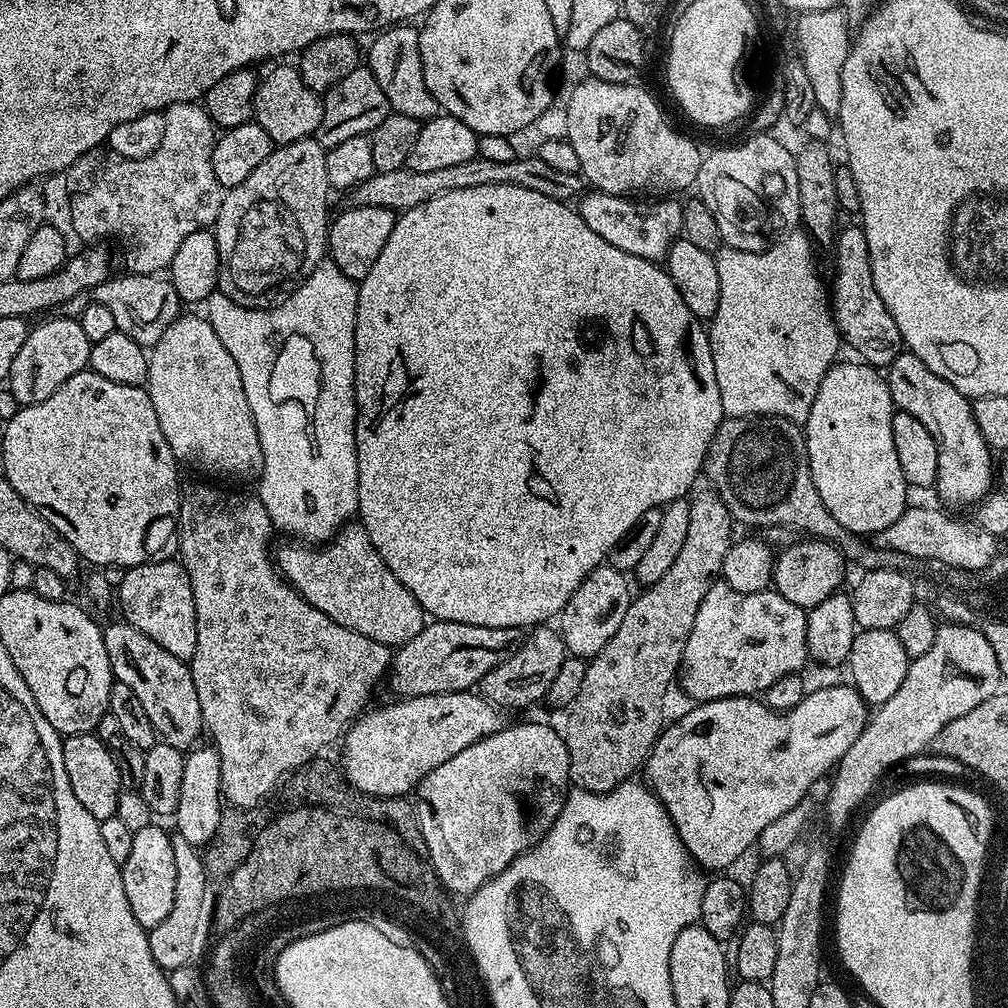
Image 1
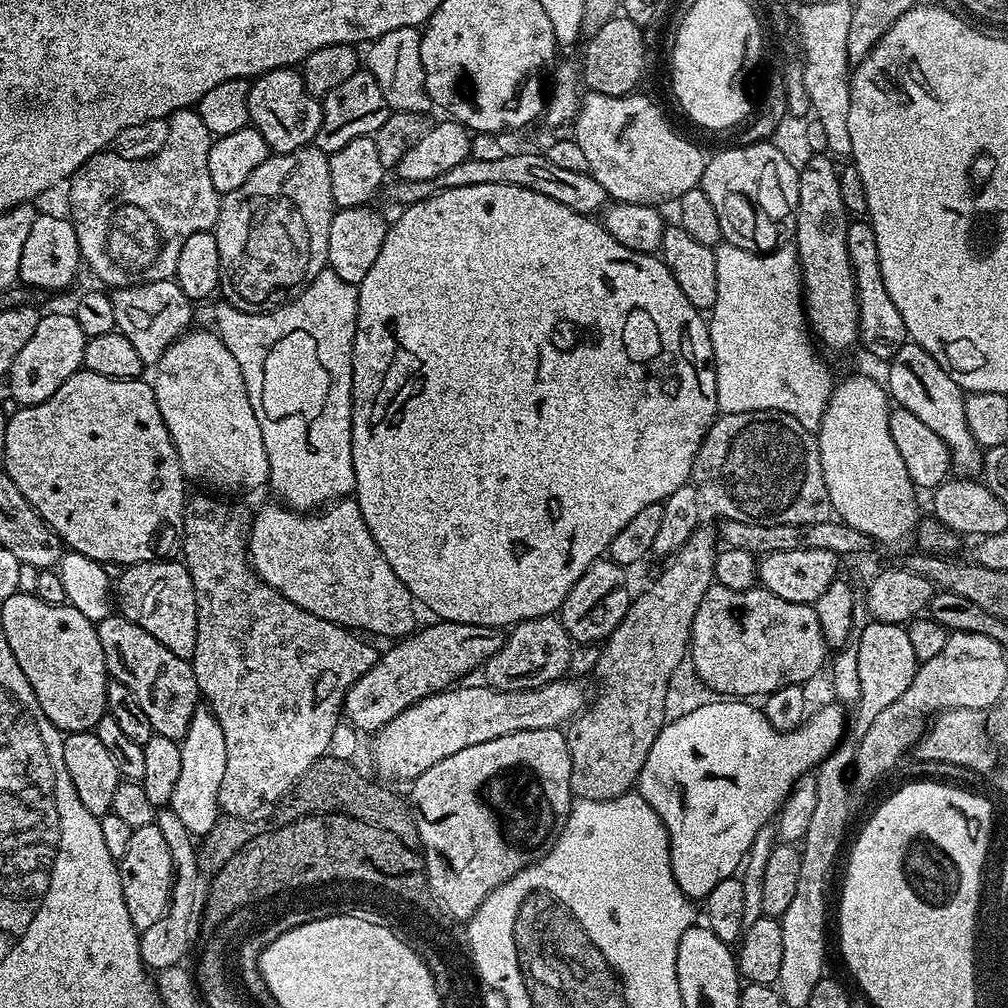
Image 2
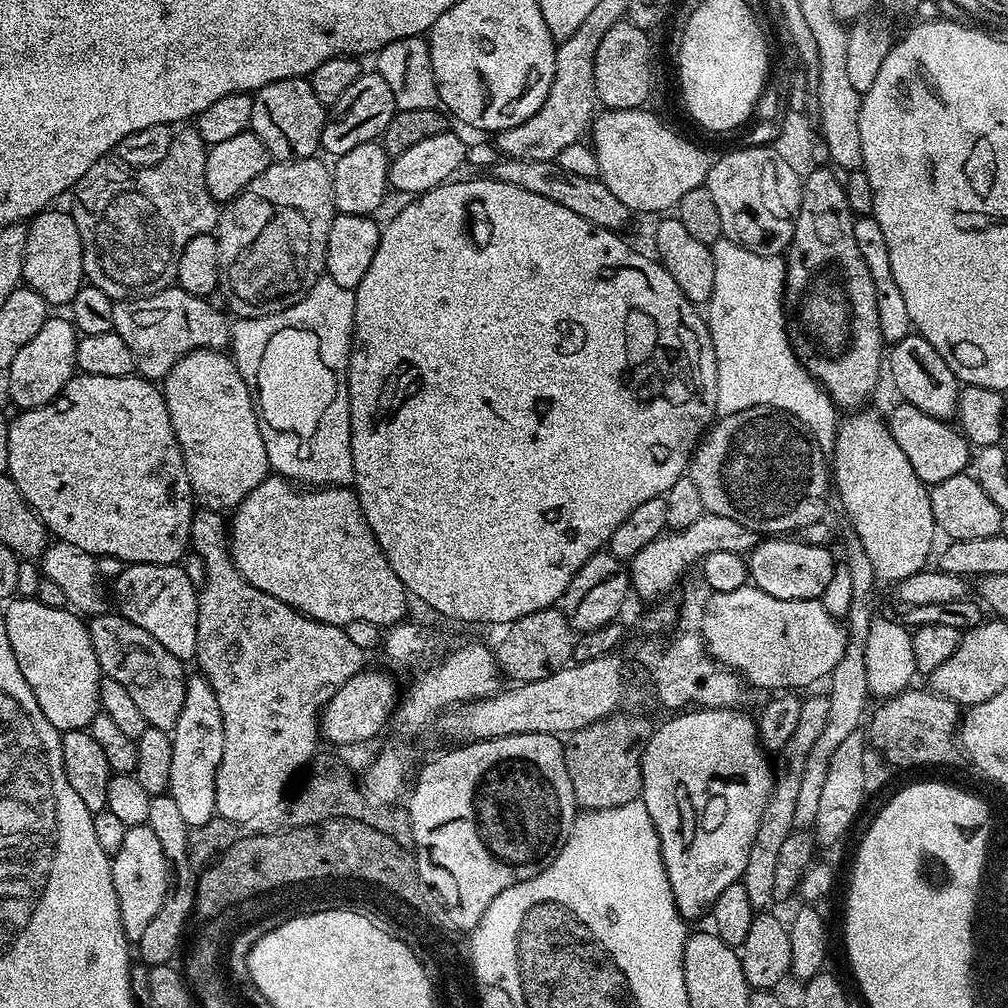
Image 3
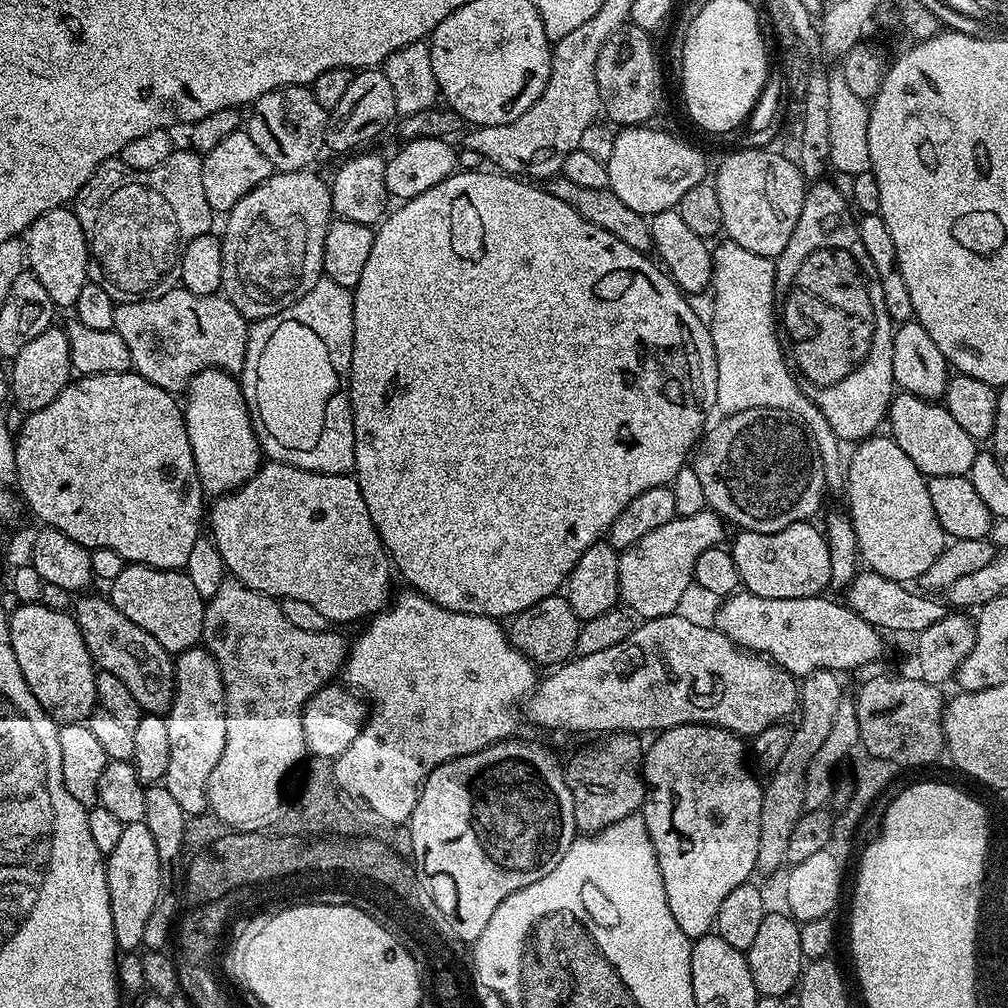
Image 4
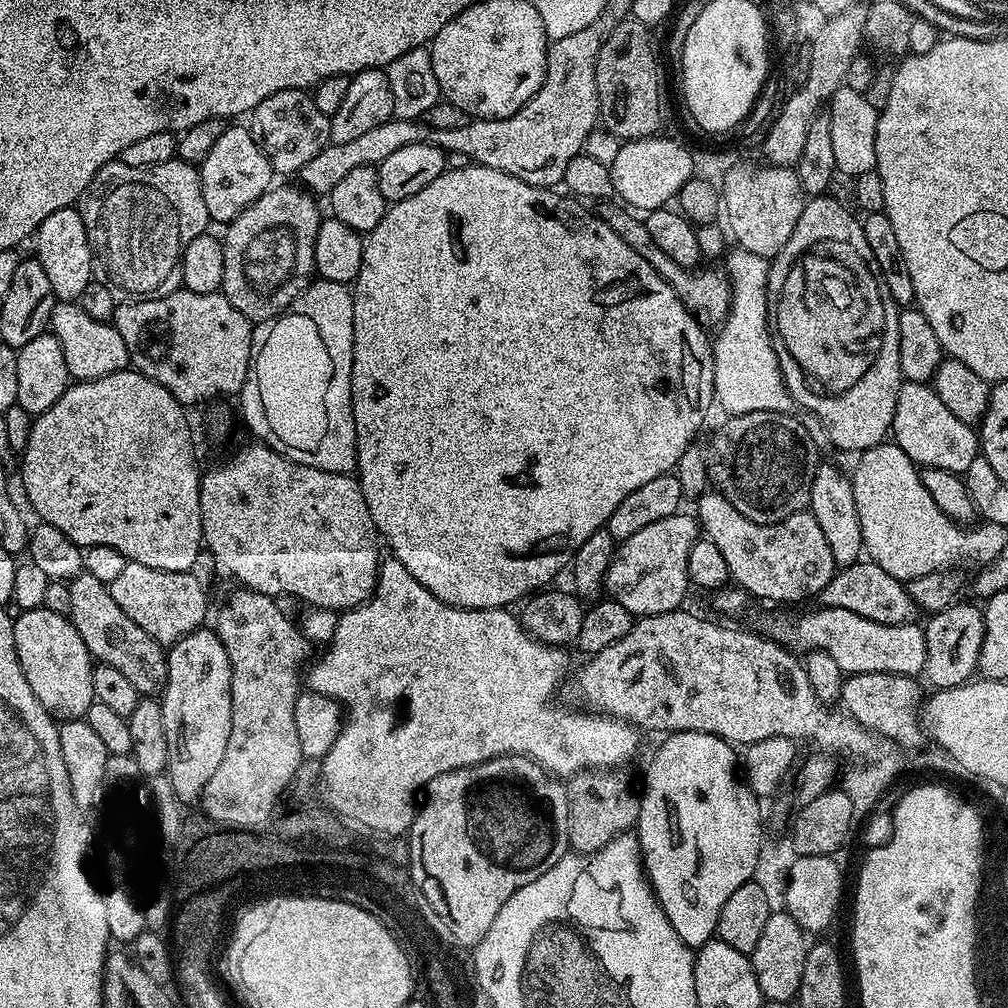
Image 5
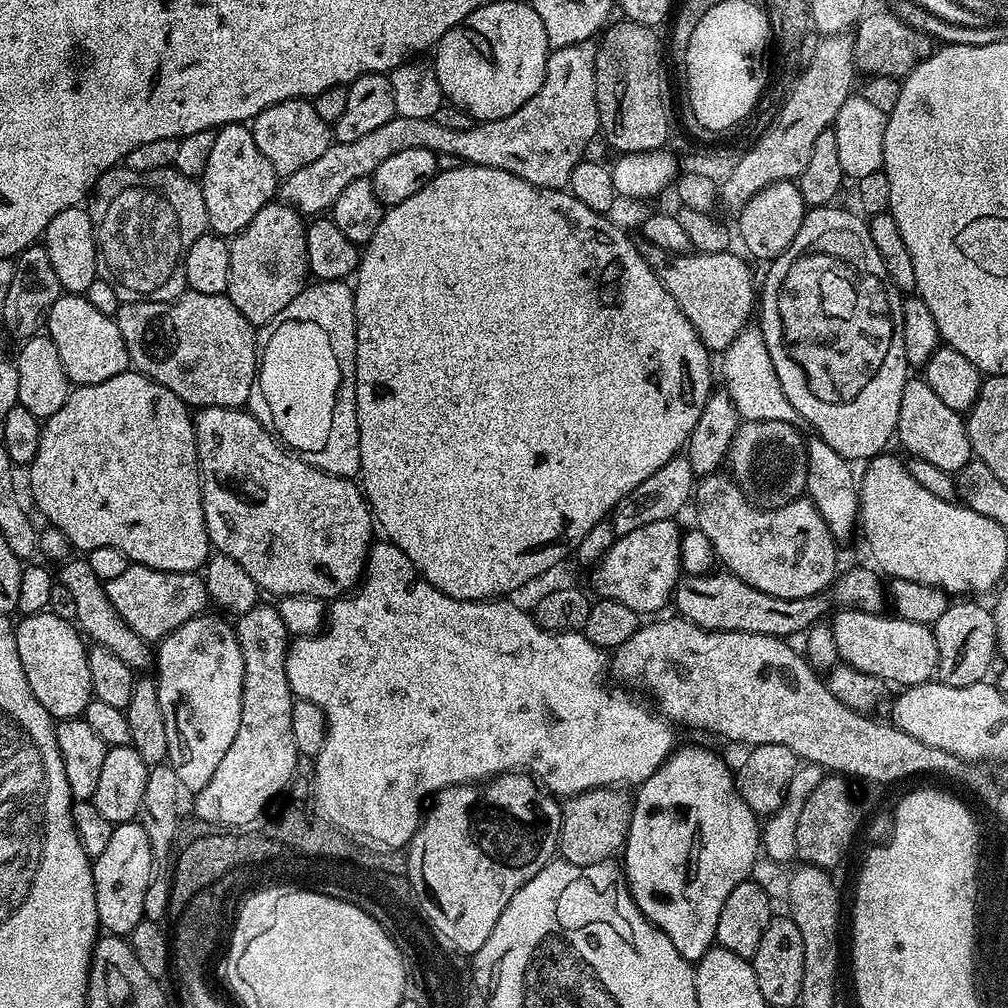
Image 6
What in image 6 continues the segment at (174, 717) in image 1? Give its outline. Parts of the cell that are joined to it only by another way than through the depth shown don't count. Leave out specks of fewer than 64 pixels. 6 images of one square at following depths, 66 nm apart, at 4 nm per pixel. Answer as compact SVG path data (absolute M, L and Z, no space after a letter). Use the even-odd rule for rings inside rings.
M68 558L59 566L61 566L60 576L58 572L59 583L64 584L66 590L70 590L70 594L78 606L75 623L78 625L79 631L95 647L110 650L122 662L126 662L126 666L130 666L133 670L144 670L140 668L146 667L147 664L149 667L154 660L154 652L150 647L149 641L144 640L138 634L134 634L134 630L130 630L130 626L126 626L126 622L114 610L114 606L104 589L104 584L90 570L87 559L80 558L80 560L72 560L72 558Z

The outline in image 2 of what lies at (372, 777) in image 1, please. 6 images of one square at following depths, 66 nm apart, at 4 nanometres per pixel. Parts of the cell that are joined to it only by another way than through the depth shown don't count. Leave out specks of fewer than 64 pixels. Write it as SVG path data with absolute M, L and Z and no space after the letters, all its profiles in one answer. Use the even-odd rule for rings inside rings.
M561 678L541 688L503 692L477 682L473 688L453 686L445 691L422 698L412 704L398 718L382 726L376 740L374 759L380 770L391 776L417 780L434 762L466 750L466 746L478 746L478 742L490 742L506 734L522 730L546 730L560 728L576 719L586 708L584 688L579 679Z

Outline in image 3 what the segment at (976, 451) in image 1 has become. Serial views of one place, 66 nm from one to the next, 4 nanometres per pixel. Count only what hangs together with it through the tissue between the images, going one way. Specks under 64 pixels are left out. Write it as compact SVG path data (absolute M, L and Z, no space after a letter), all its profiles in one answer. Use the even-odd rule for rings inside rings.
M909 334L898 343L891 345L886 356L886 372L892 375L896 388L900 391L899 399L910 406L918 406L922 414L930 414L939 420L951 421L956 415L956 403L962 387L954 370L946 366L946 358L926 342L919 334Z

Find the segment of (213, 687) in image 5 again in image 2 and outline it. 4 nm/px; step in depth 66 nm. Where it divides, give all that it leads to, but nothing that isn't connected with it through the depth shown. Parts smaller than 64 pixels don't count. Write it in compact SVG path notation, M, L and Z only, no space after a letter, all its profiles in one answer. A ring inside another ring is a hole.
M207 707L197 708L190 722L190 730L186 730L179 745L182 770L178 773L178 783L174 786L170 807L186 825L186 830L190 830L193 837L199 838L205 836L222 815L218 790L222 786L222 774L226 774L226 738L222 738L222 726L218 726L218 718L214 718Z

